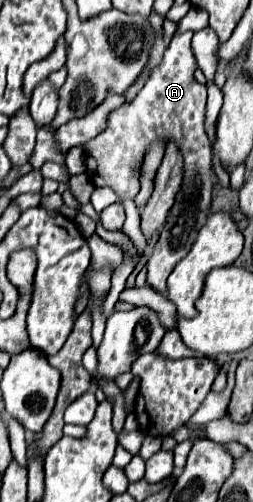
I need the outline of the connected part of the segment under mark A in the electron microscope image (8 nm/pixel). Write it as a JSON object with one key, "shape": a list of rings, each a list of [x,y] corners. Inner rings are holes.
{"shape":[[[193,31],[175,33],[171,43],[163,55],[163,61],[151,71],[149,81],[137,93],[137,97],[121,105],[117,111],[109,115],[107,129],[91,139],[85,145],[87,157],[87,173],[95,187],[111,187],[121,199],[133,199],[139,191],[139,179],[133,173],[133,163],[141,163],[147,147],[163,137],[165,141],[175,141],[185,157],[185,181],[181,191],[177,193],[175,205],[169,211],[167,223],[163,225],[153,255],[147,261],[147,279],[145,283],[159,293],[165,293],[165,281],[173,271],[175,263],[183,259],[193,245],[197,231],[205,225],[207,209],[211,205],[211,141],[203,131],[203,113],[207,101],[207,87],[199,85],[193,79],[193,71],[197,69],[193,53],[191,53],[191,37]]]}

